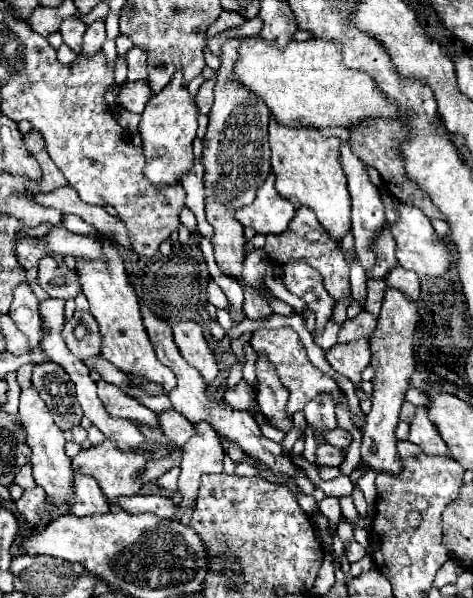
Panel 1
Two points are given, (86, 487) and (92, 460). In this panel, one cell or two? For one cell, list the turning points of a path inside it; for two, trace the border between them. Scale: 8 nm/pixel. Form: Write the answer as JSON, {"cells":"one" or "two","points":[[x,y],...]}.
{"cells":"two","points":[[75,473],[96,479],[105,497],[112,503]]}

